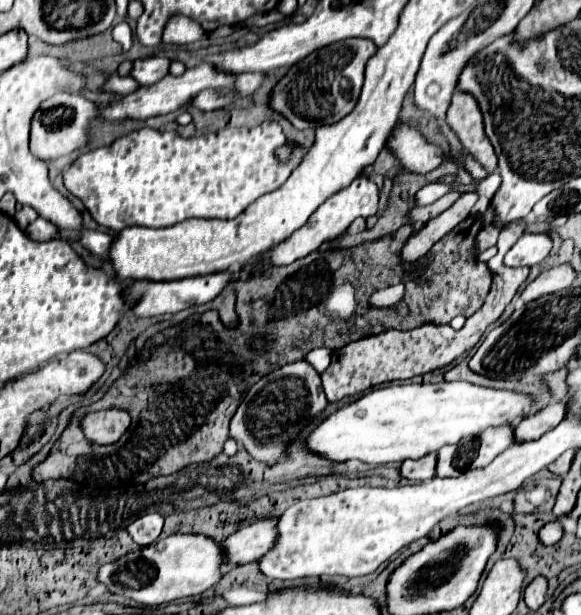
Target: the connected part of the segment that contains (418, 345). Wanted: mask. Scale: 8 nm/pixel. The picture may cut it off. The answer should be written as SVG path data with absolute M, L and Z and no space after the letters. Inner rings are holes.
M524 223L522 225L510 225L506 229L488 225L484 227L476 238L475 254L478 256L488 248L495 246L498 240L498 255L494 259L488 261L488 269L492 273L492 287L490 293L484 301L484 305L472 315L468 317L466 325L455 331L450 325L420 325L416 329L410 331L384 331L372 337L364 337L358 339L354 343L348 343L346 347L342 347L340 351L332 353L332 363L330 367L322 373L322 387L326 393L326 399L330 403L340 401L342 397L356 397L358 393L364 393L366 389L374 387L374 385L382 385L388 381L400 381L400 379L410 379L414 375L422 375L422 373L430 373L434 369L440 369L448 363L452 363L458 355L462 355L464 351L472 349L478 339L482 337L482 333L486 331L486 327L490 327L504 311L504 307L512 301L514 293L518 291L518 287L526 281L528 271L526 267L504 267L502 259L506 255L506 251L518 241L518 237L524 233Z

